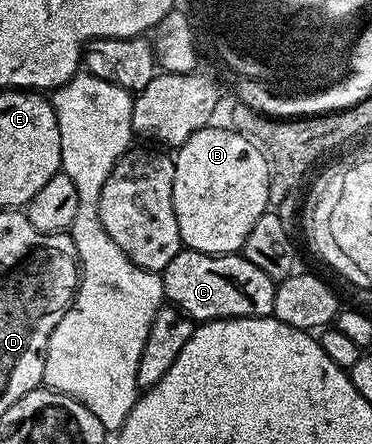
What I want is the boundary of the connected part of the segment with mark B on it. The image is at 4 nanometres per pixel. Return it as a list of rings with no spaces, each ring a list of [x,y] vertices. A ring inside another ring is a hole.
[[[206,127],[190,134],[186,142],[175,149],[174,159],[174,214],[178,218],[180,242],[185,249],[205,252],[215,256],[236,254],[243,249],[246,234],[258,222],[262,213],[269,211],[268,173],[270,165],[267,156],[257,145],[251,144],[235,130],[218,130]]]

